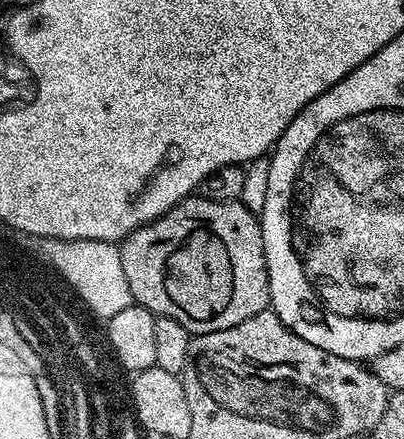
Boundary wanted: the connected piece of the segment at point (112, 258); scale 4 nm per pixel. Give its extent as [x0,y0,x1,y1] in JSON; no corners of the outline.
[49,239,133,316]

